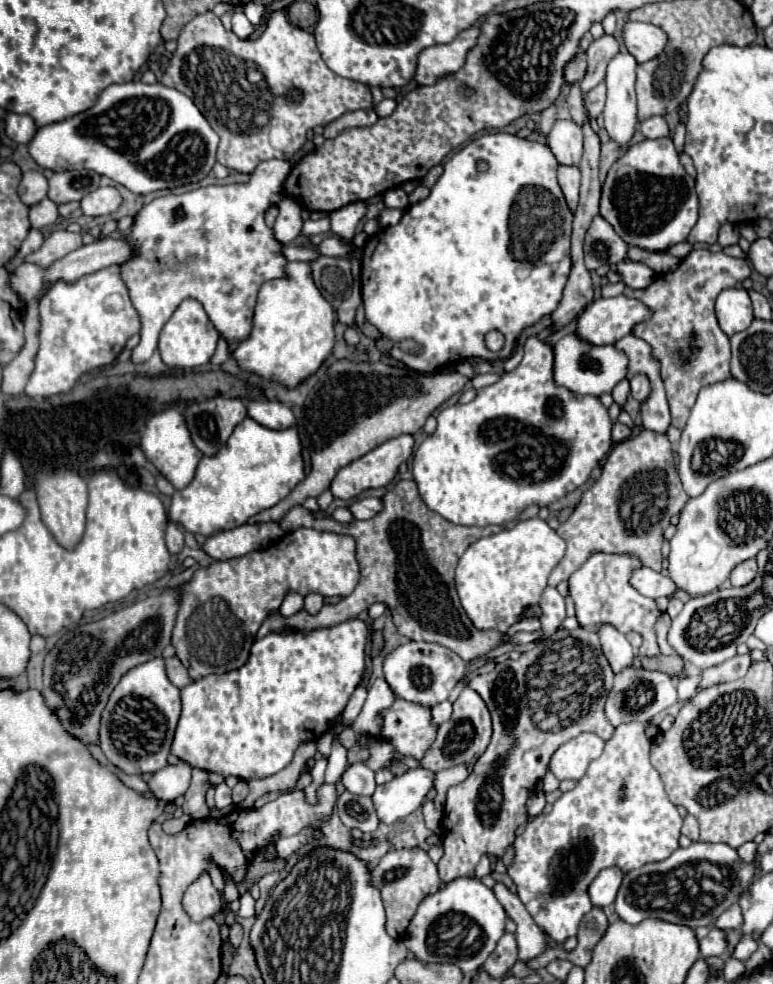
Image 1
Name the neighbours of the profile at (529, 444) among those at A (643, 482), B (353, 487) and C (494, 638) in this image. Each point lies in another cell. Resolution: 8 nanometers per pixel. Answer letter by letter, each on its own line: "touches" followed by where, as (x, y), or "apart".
A: touches (608, 454)
B: touches (412, 455)
C: touches (443, 516)

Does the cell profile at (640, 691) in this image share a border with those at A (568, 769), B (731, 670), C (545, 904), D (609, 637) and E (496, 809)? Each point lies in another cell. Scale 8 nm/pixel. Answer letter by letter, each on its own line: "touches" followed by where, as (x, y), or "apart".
A: apart
B: apart
C: touches (630, 722)
D: touches (623, 668)
E: touches (604, 703)

